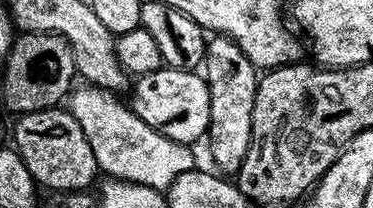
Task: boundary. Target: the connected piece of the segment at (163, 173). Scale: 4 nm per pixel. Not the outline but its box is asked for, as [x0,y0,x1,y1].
[69,84,196,192]

